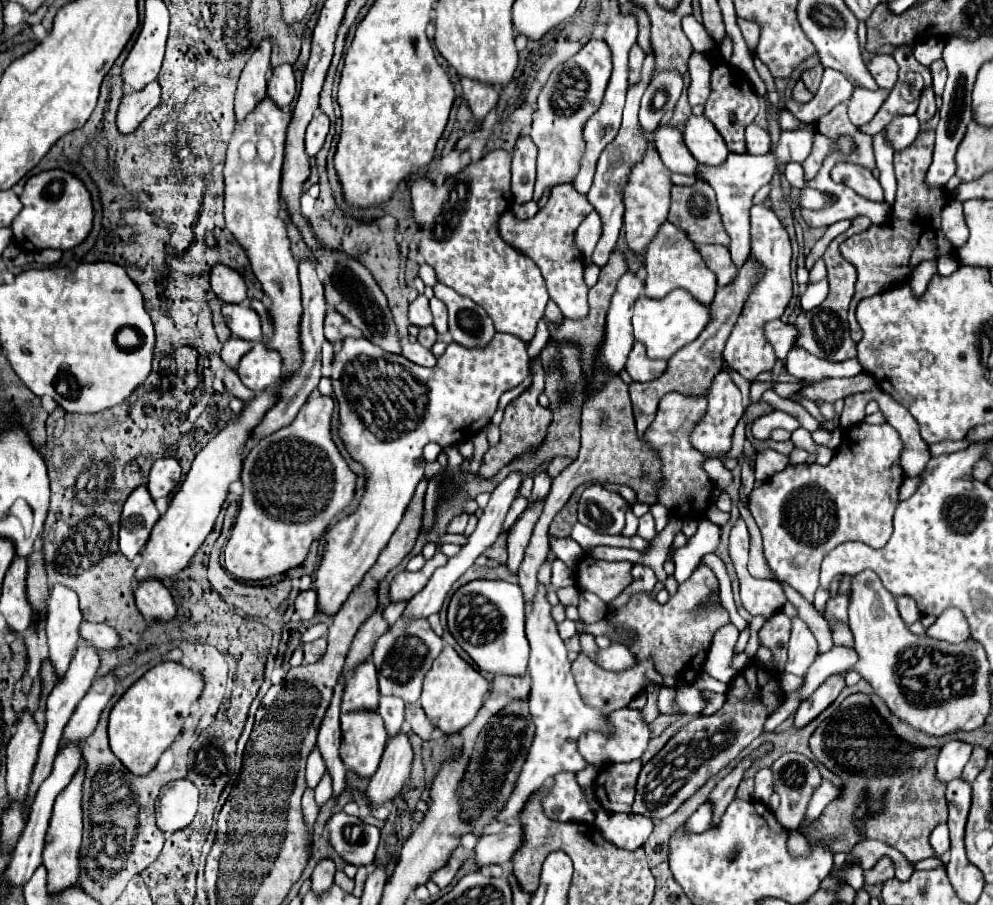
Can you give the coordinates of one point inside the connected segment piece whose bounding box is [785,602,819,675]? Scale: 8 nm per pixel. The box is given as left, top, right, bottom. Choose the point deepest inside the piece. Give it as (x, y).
(802, 646)

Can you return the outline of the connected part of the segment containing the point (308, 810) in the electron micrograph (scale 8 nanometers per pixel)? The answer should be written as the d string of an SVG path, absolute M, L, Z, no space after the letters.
M305 789L305 795L303 795L303 815L305 815L305 821L307 821L307 827L309 827L309 833L313 833L313 823L317 819L317 813L319 813L319 805L315 803L315 789Z

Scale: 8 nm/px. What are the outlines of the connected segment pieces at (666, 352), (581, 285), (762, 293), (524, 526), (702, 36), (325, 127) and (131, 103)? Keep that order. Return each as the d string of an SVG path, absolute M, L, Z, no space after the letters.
M675 289L663 299L647 299L639 297L635 301L633 311L633 329L635 329L635 341L643 343L647 347L649 359L661 359L667 361L671 355L675 355L681 347L695 341L709 321L709 311L705 305L699 305L689 293L683 289Z
M561 183L551 189L547 205L535 217L521 221L509 209L499 217L501 239L511 247L523 251L527 257L531 257L537 263L537 267L541 269L547 281L549 297L559 305L565 319L579 321L585 319L589 313L589 305L587 305L589 287L583 281L583 257L573 243L573 233L591 211L593 205L589 205L587 195L581 195L571 183Z
M763 203L753 205L751 207L751 259L757 263L759 273L755 275L751 293L745 301L745 307L723 351L725 361L735 371L739 371L747 381L755 381L759 373L771 371L777 361L775 349L765 337L765 325L769 321L781 319L787 303L791 301L791 258L791 241L777 215L769 213L769 209Z
M545 497L543 499L537 499L533 501L519 517L517 521L511 525L511 533L509 533L509 539L507 539L507 547L509 547L509 559L507 559L507 569L511 573L517 573L521 563L523 563L523 555L525 555L525 547L529 545L529 537L531 537L531 531L533 531L533 525L537 523L541 511L543 511L543 505L545 505Z
M690 15L683 19L682 29L691 41L694 51L703 54L710 54L712 52L714 45L711 43L703 23L698 22Z
M319 111L311 119L311 123L307 127L307 133L305 133L305 147L307 147L309 157L315 157L319 153L327 133L329 133L329 117L323 111Z
M159 81L147 83L141 91L129 91L123 95L119 113L117 113L117 125L121 133L131 133L137 129L137 125L159 105L161 99L161 85Z

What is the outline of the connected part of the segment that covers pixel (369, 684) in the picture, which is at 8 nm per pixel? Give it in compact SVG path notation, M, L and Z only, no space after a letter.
M365 661L347 679L341 711L343 713L377 711L377 705L379 705L379 685L375 665L371 661Z

